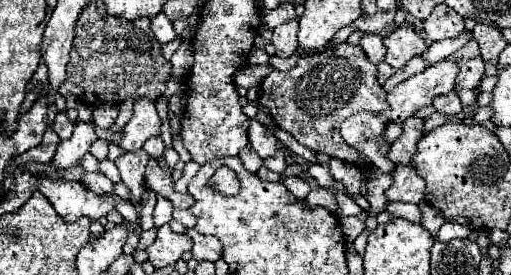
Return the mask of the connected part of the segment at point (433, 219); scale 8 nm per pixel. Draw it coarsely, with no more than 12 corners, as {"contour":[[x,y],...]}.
{"contour":[[426,201],[418,204],[422,225],[433,237],[445,220],[443,214]]}

